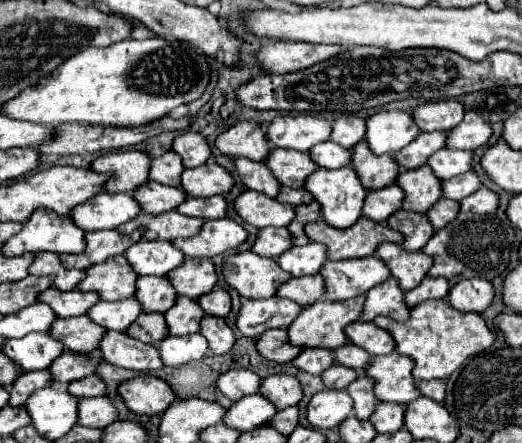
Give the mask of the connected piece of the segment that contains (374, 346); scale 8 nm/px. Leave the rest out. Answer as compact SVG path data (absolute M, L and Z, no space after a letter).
M357 321L357 323L351 323L345 331L353 345L363 347L371 355L385 355L395 351L395 341L391 339L391 335L387 335L387 331L383 331L381 327L375 327L373 323Z

